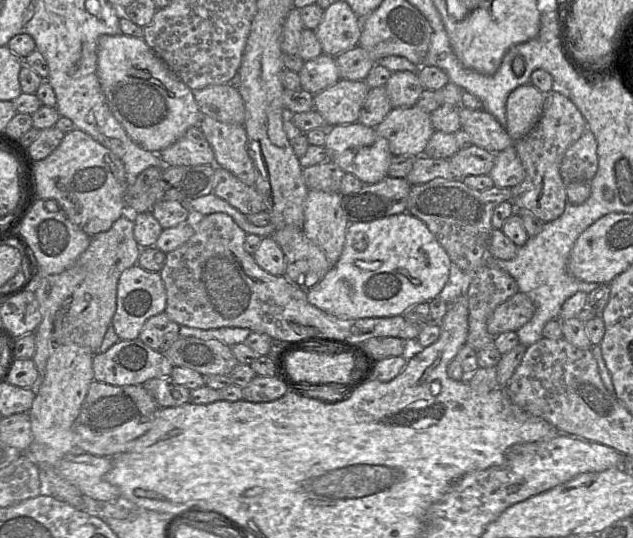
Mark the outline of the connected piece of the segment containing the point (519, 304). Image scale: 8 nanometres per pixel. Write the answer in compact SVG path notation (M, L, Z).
M518 292L494 310L487 321L488 332L498 336L507 331L517 331L533 318L535 310L532 299Z

